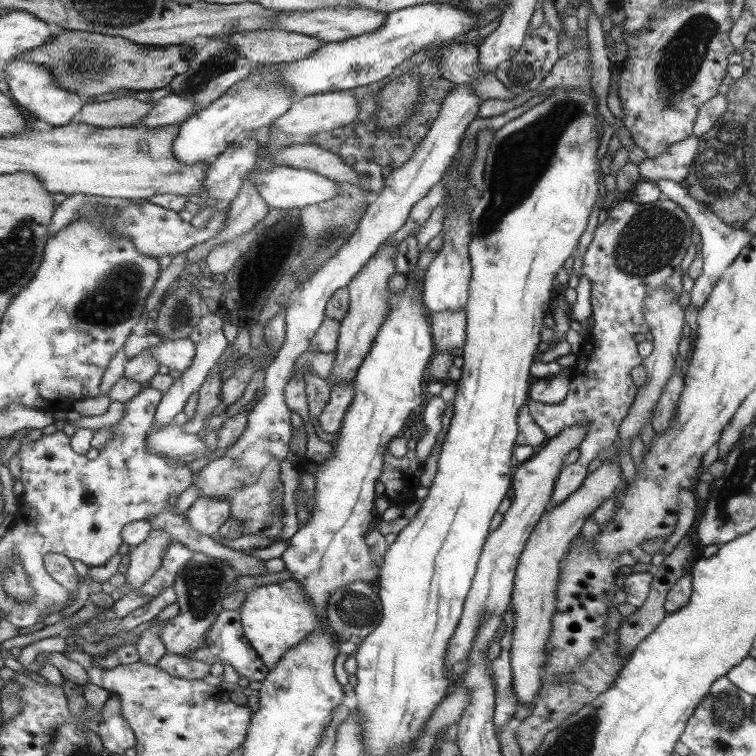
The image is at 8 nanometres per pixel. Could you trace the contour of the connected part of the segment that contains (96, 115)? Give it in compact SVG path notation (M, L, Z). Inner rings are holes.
M127 96L108 102L84 104L75 122L97 128L139 127L140 118L145 118L154 105Z

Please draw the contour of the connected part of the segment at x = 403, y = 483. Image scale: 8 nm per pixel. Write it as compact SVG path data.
M410 449L402 458L392 456L388 450L384 452L384 468L380 474L381 491L390 503L406 506L415 500L414 493L421 486L424 465L424 462L418 461L415 450Z

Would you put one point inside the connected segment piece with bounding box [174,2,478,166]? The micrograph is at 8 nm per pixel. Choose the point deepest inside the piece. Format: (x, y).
(269, 92)

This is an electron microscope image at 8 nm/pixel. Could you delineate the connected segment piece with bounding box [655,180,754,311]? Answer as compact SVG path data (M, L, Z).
M658 180L655 184L661 190L663 198L672 200L685 209L693 219L693 224L696 225L700 231L702 245L700 252L702 252L704 256L704 268L701 276L695 280L694 286L689 294L691 295L690 303L699 311L700 308L706 304L708 296L711 296L711 292L714 286L716 286L718 279L724 274L724 271L728 266L732 264L733 260L738 257L740 251L752 241L754 234L744 228L735 230L731 226L726 225L718 215L712 213L704 203L701 203L692 197L691 192L686 188L683 188L678 182Z

